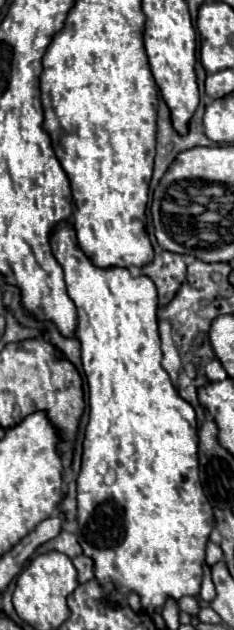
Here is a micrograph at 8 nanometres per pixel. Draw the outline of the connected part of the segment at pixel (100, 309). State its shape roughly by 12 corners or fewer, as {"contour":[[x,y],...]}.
{"contour":[[50,234],[90,390],[78,542],[152,612],[214,514],[156,290]]}

